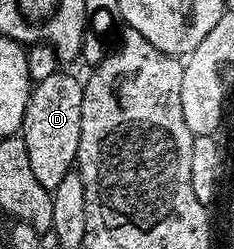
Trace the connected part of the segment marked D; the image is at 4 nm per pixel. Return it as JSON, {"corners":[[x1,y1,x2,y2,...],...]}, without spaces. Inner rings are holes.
{"corners":[[59,69,45,81,33,86,21,135,28,148,28,159,32,173,40,185,54,191,64,177,72,171,77,162,80,139,80,113,83,109,83,89,81,78]]}

